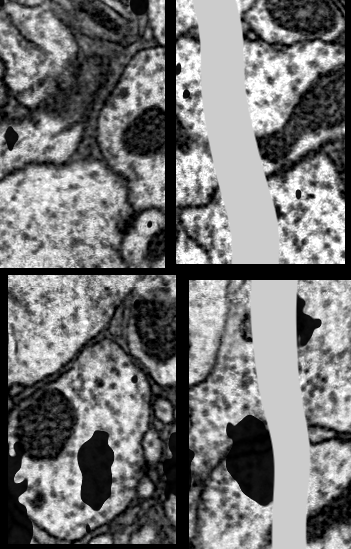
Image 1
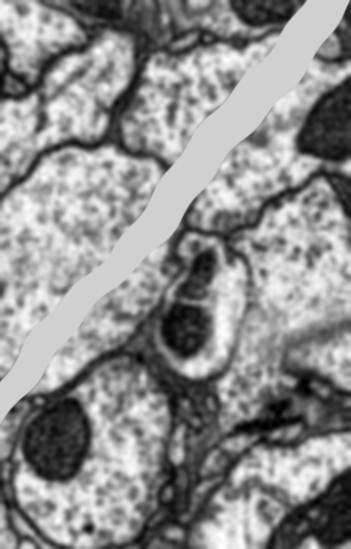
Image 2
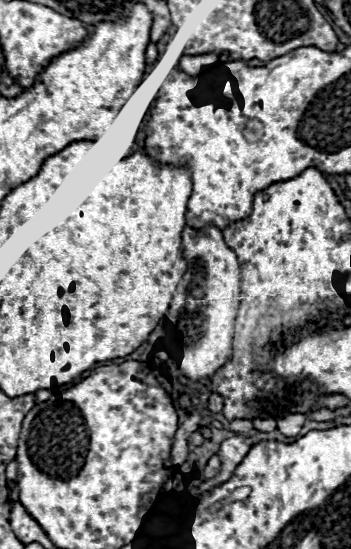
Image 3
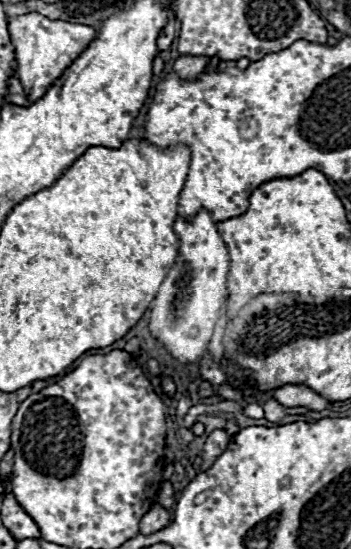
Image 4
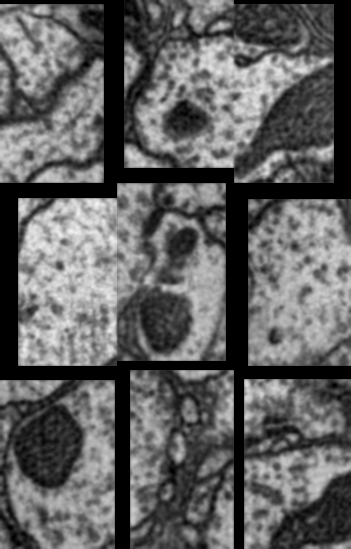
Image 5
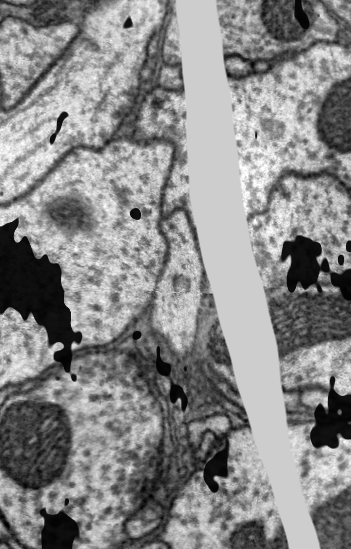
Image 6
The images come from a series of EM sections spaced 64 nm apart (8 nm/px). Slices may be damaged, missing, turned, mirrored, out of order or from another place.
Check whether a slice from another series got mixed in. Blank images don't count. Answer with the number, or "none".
none

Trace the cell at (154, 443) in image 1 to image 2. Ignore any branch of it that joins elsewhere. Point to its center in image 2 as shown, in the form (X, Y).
(176, 455)

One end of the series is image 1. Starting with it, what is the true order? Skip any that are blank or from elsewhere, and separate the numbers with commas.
1, 5, 2, 3, 4, 6

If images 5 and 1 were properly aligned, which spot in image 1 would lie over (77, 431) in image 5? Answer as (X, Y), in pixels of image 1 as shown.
(72, 413)

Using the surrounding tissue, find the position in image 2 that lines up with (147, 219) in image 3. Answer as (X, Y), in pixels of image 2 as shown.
(121, 199)

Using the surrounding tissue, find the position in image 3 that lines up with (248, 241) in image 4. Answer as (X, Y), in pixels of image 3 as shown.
(253, 245)

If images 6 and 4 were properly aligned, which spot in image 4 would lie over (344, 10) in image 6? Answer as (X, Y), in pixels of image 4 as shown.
(329, 12)

